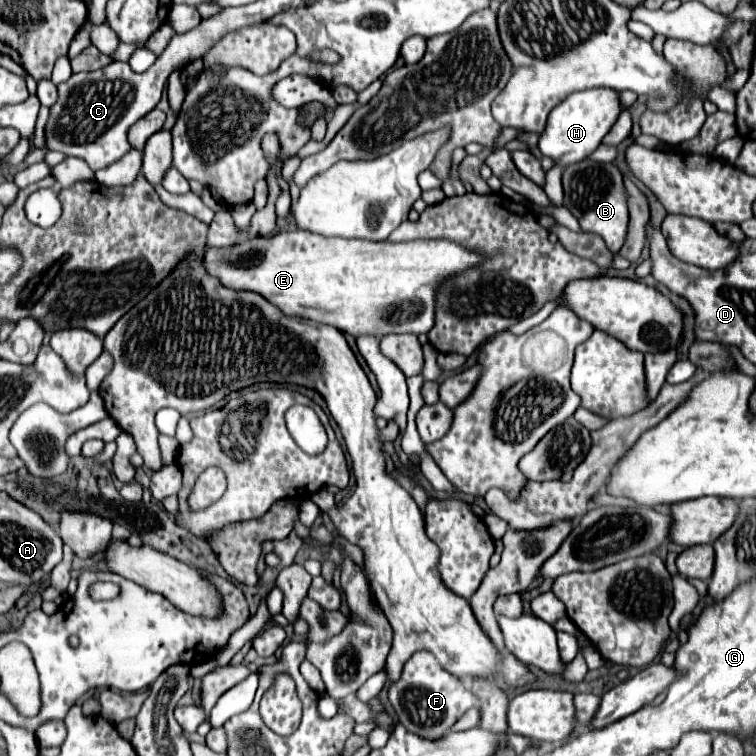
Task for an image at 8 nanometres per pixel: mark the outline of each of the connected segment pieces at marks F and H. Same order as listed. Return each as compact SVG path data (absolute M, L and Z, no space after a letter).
M416 651L404 665L402 675L388 689L388 701L394 707L400 723L420 737L438 739L450 731L450 727L476 703L474 693L458 677L452 677L428 651Z
M588 89L570 93L548 117L548 125L540 135L538 149L542 155L552 157L562 169L586 159L602 141L602 137L612 129L624 105L620 103L620 93L614 89Z

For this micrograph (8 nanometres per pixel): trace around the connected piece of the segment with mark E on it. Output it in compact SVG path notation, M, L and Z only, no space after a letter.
M278 231L272 237L246 239L230 247L206 247L204 267L220 285L236 291L254 291L272 301L284 315L312 319L336 327L352 337L372 335L384 337L390 333L428 333L434 325L434 297L438 285L458 273L474 267L482 255L464 249L452 241L362 241L362 239L328 239L308 231Z

